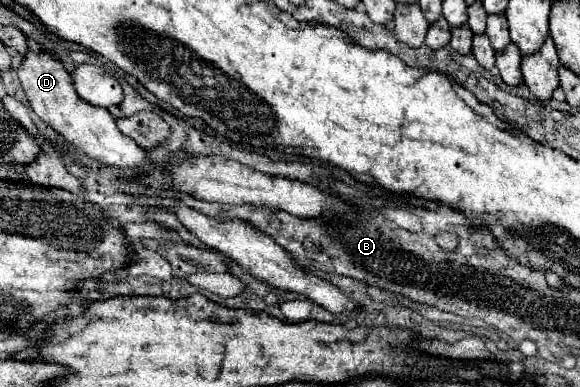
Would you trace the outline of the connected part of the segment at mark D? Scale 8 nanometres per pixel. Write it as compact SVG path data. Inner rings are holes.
M29 52L17 72L33 112L45 124L49 124L55 132L59 132L67 140L67 144L81 150L89 158L99 160L101 164L117 166L117 168L127 166L127 168L141 170L141 164L145 162L145 150L135 140L131 140L121 130L117 130L115 116L107 108L93 106L73 92L69 72L51 54L37 56Z

